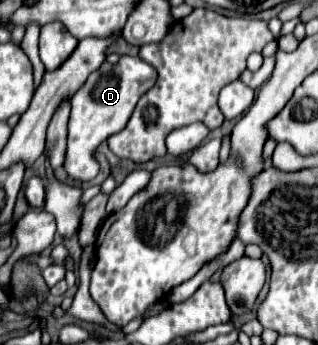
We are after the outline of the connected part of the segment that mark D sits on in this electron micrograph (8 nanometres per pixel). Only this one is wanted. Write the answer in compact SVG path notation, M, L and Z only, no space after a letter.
M122 56L118 64L104 62L102 68L86 80L84 88L80 88L76 98L70 102L72 110L68 120L68 146L64 160L64 170L70 178L92 180L100 172L100 164L96 160L98 146L128 124L136 102L148 88L152 88L154 82L156 70L132 56Z

